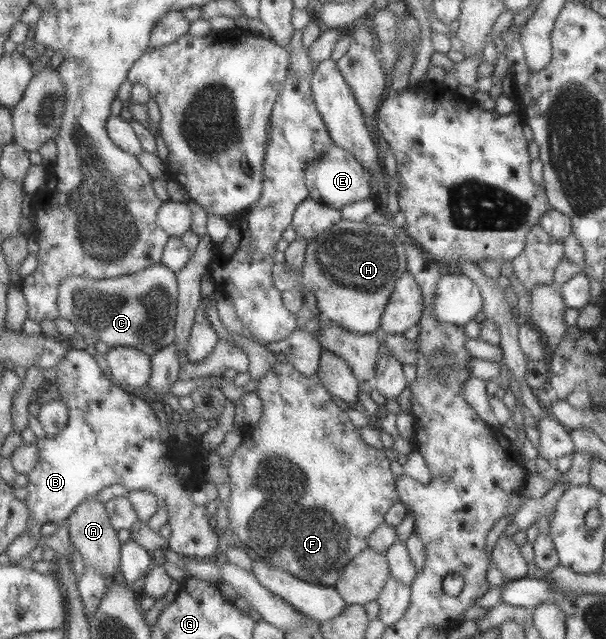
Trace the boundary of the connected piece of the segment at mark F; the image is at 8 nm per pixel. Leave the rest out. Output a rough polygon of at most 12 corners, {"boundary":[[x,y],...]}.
{"boundary":[[322,377],[262,378],[231,458],[238,543],[307,582],[399,500]]}

